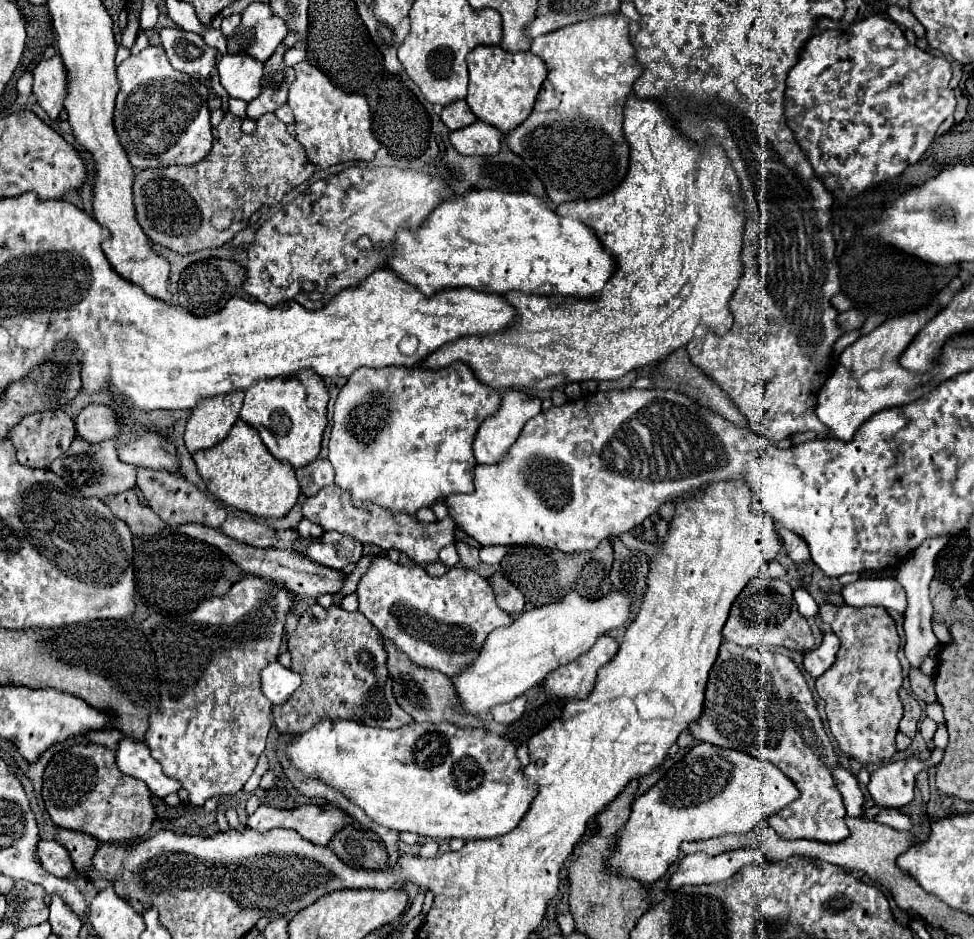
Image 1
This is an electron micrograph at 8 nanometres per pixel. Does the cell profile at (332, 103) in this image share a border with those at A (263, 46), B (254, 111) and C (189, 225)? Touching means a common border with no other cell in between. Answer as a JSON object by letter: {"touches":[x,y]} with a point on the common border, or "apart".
{"A":"apart","B":{"touches":[290,85]},"C":{"touches":[305,152]}}

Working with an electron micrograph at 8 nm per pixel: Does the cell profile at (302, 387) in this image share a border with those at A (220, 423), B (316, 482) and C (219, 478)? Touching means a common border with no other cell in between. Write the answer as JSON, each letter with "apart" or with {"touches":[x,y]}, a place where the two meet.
{"A":{"touches":[242,404]},"B":{"touches":[307,464]},"C":{"touches":[266,446]}}

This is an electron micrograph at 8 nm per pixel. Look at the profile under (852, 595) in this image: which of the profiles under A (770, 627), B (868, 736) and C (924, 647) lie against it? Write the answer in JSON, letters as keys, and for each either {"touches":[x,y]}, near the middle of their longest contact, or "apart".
{"A":"apart","B":{"touches":[866,606]},"C":{"touches":[905,593]}}

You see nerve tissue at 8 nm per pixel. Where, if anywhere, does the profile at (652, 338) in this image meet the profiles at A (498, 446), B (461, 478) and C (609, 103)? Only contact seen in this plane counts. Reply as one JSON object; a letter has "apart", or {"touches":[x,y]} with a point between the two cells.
{"A":{"touches":[518,390]},"B":{"touches":[470,368]},"C":{"touches":[628,161]}}

